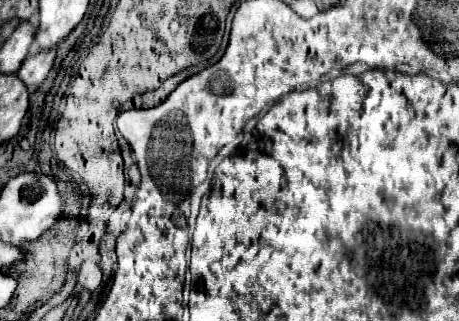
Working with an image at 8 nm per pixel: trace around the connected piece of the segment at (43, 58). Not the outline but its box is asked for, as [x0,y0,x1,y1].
[16,48,56,90]

